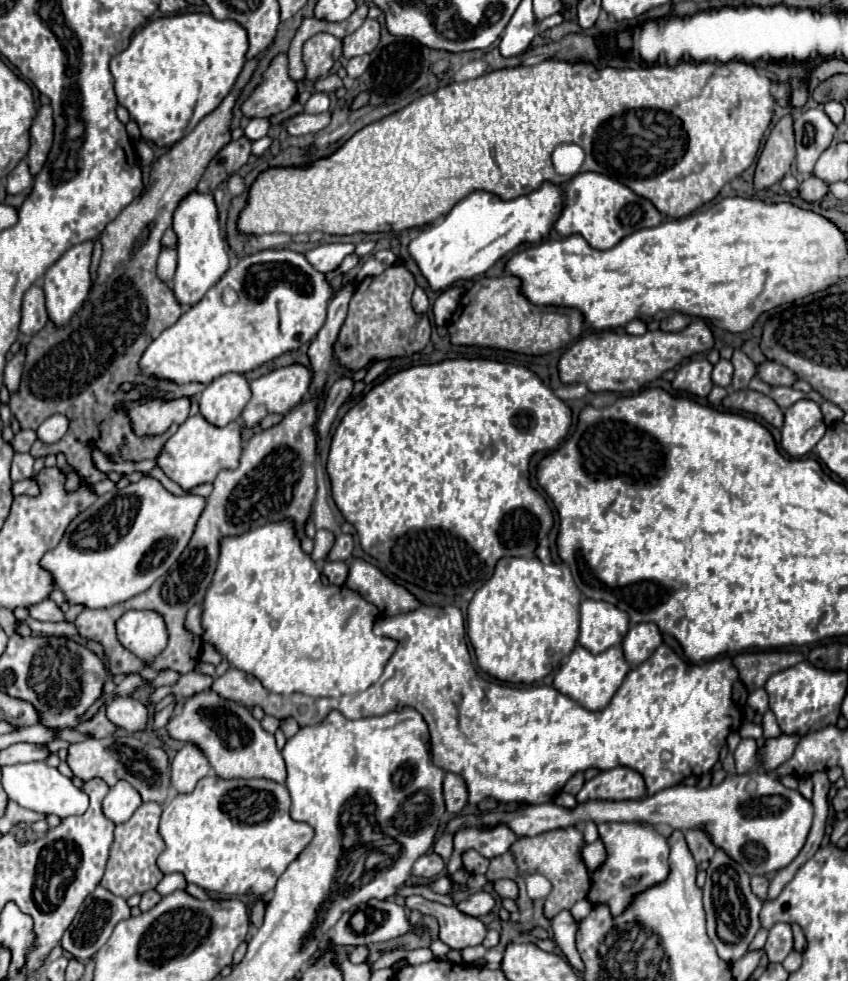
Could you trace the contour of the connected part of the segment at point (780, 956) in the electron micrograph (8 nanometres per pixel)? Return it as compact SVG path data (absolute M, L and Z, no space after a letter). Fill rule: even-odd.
M778 922L770 928L768 940L766 940L766 956L770 962L782 962L790 950L792 950L792 928L786 922Z

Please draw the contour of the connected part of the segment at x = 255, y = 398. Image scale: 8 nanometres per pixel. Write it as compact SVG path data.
M290 364L276 368L250 382L252 398L242 412L244 426L256 426L266 414L286 414L308 392L312 380L310 368L302 364Z

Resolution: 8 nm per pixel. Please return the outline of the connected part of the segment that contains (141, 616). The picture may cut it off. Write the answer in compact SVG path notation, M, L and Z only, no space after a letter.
M128 610L116 622L118 642L150 666L168 646L168 630L156 610Z

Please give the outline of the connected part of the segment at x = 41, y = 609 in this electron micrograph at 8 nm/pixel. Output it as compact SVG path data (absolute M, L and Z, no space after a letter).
M44 600L36 606L30 606L30 616L42 622L62 622L64 620L64 612L60 610L60 606L54 600Z

